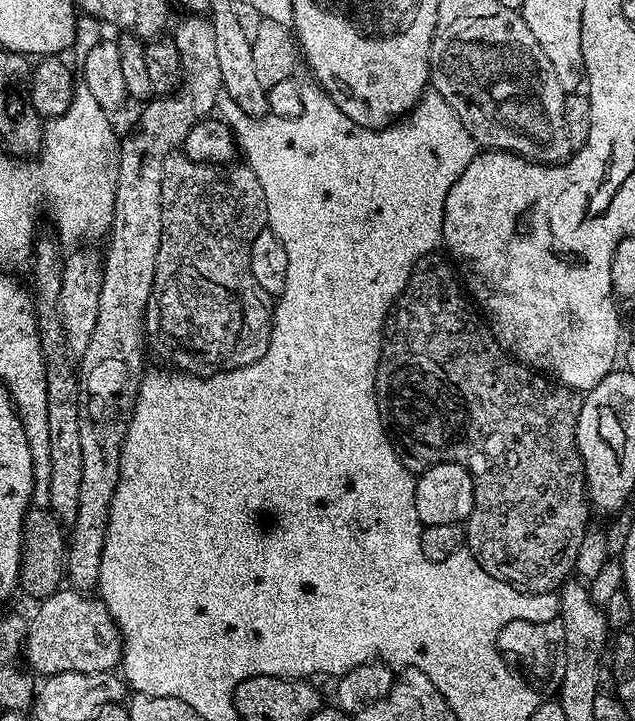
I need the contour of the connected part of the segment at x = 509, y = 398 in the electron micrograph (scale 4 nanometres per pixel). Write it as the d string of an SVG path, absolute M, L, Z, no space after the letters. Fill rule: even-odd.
M433 254L419 260L412 267L412 277L408 279L407 286L396 297L396 303L388 313L387 319L392 321L392 332L400 336L400 340L392 340L392 344L396 344L392 352L400 352L400 356L416 356L416 364L424 364L424 368L432 368L432 372L448 372L448 380L452 380L452 464L461 464L470 474L474 486L474 506L466 521L467 551L471 552L476 561L494 578L507 580L526 592L556 592L573 575L579 547L582 546L584 536L590 531L588 484L584 481L584 463L576 445L581 393L509 356L492 335L492 329L488 327L483 315L466 295L465 285L458 279L457 269L447 259L439 260L438 257L439 255Z

